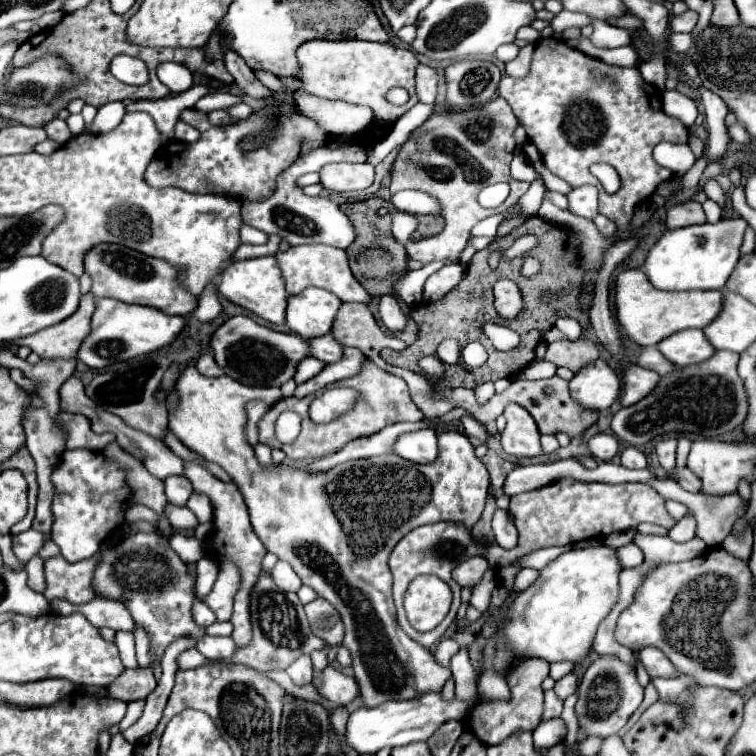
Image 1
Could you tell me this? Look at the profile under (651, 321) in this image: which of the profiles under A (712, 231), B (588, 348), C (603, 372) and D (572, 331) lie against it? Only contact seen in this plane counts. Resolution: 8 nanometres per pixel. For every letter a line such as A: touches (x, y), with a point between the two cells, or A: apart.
A: touches (674, 290)
B: apart
C: apart
D: apart

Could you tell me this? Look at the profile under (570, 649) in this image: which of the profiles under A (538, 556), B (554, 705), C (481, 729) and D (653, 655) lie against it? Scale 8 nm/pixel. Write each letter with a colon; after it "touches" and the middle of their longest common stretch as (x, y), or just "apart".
A: touches (558, 556)
B: apart
C: touches (527, 658)
D: apart

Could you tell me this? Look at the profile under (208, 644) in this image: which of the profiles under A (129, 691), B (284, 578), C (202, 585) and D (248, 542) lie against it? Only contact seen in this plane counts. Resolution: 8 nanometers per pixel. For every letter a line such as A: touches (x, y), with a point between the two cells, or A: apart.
A: apart
B: apart
C: apart
D: touches (234, 642)

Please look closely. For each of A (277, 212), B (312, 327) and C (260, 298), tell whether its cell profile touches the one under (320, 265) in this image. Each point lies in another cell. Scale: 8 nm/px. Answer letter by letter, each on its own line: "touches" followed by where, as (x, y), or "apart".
A: touches (319, 244)
B: touches (320, 288)
C: touches (282, 275)

